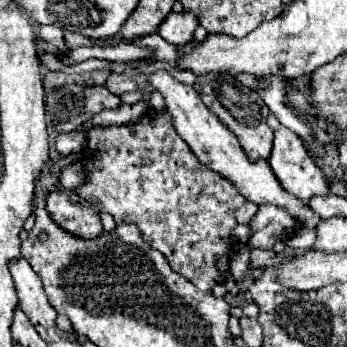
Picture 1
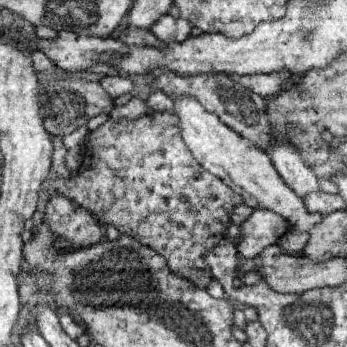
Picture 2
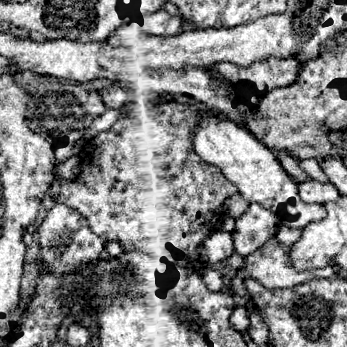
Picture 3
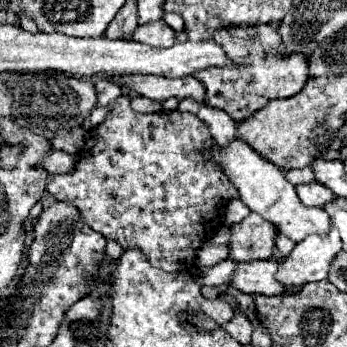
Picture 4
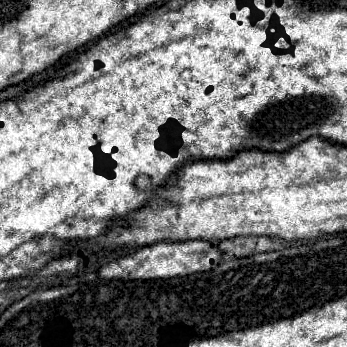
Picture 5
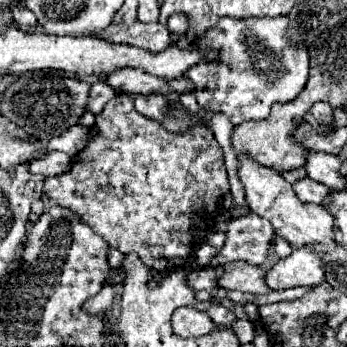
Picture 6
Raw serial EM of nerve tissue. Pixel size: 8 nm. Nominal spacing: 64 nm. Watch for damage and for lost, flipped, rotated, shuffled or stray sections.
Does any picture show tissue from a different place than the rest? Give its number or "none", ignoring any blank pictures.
5

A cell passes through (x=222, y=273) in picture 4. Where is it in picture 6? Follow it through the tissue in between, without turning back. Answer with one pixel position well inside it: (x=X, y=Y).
(x=204, y=279)

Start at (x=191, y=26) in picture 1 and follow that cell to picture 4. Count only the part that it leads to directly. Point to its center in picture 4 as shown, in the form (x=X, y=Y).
(x=159, y=34)

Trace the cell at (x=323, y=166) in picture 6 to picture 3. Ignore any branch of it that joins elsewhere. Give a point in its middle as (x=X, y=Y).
(x=338, y=175)

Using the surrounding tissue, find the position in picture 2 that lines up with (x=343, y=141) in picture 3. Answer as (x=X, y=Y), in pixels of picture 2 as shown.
(x=344, y=148)

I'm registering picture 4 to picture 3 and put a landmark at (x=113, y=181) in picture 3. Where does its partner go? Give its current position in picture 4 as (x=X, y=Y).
(x=112, y=174)

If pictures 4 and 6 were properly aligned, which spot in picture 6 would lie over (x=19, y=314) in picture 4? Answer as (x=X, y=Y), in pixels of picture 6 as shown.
(x=19, y=314)

